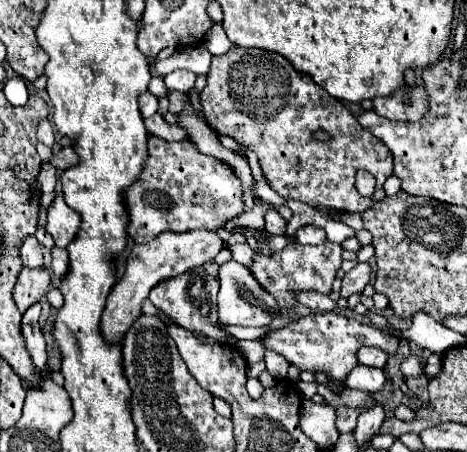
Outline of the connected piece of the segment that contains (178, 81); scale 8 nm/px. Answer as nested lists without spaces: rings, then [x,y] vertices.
[[[174,70],[164,76],[166,86],[172,90],[180,90],[180,92],[190,92],[194,88],[194,80],[196,80],[196,74],[188,70]]]

